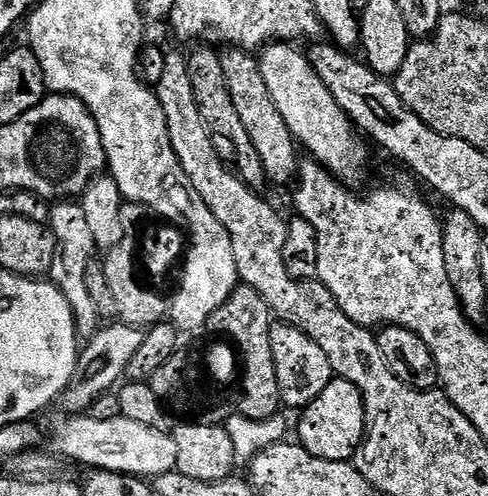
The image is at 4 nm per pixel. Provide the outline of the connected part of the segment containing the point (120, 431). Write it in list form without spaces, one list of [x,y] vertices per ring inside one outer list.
[[[90,414],[63,417],[55,427],[55,447],[67,459],[86,469],[116,471],[126,475],[154,477],[175,470],[177,444],[167,431],[158,431],[122,417],[90,419]]]

